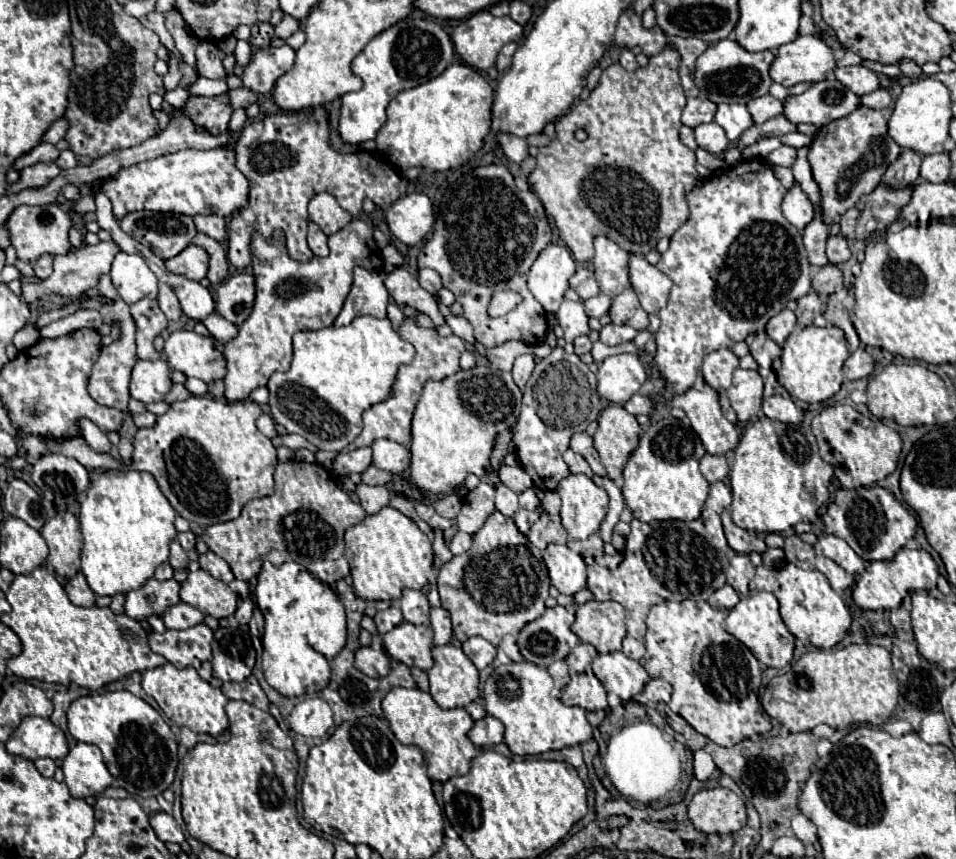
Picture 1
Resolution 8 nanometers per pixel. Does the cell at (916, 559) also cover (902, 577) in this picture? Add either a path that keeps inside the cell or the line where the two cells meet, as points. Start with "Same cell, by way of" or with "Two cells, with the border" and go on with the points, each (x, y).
Same cell, by way of (916, 573)

